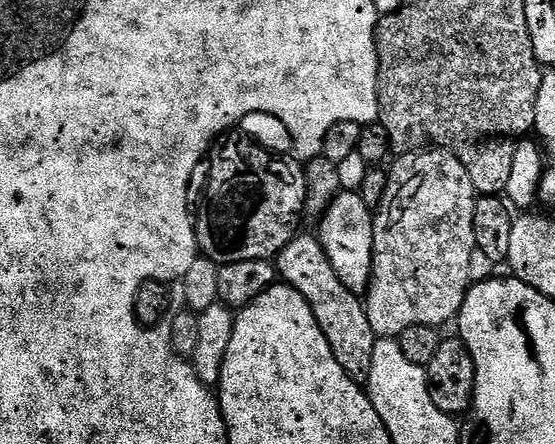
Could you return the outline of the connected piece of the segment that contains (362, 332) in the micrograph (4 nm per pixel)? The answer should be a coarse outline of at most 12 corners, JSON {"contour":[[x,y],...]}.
{"contour":[[299,233],[277,273],[308,300],[340,368],[364,384],[376,335],[321,242]]}

